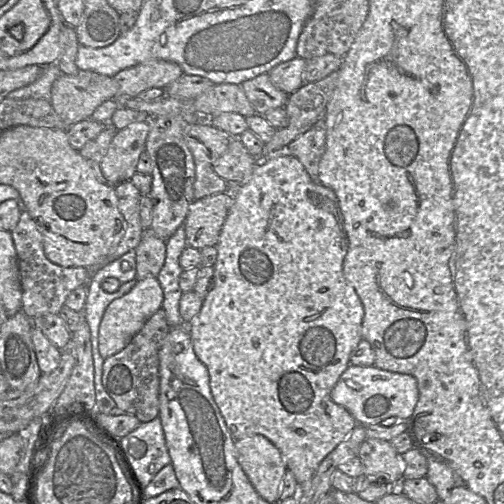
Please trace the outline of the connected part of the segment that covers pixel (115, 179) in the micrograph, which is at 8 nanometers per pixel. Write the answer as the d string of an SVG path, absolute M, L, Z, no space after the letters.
M147 121L134 123L118 130L101 163L106 183L111 186L129 181L137 172L137 164L150 131Z

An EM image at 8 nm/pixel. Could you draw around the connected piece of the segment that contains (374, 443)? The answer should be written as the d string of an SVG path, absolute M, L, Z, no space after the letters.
M366 438L358 452L364 466L364 476L381 475L391 483L404 478L404 459L386 440Z

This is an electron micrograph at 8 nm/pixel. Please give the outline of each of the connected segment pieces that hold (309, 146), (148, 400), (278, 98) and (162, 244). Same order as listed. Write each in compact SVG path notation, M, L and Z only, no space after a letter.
M318 120L308 131L293 140L287 152L296 157L314 181L318 181L319 165L326 148L326 122Z
M160 308L144 324L143 328L132 338L130 343L120 352L104 359L102 383L115 401L116 406L127 414L136 416L140 422L149 422L159 415L159 349L162 341L170 330L167 316L163 308Z
M260 74L257 77L240 84L256 114L263 115L278 107L285 107L288 94L277 89L269 75Z
M145 229L141 242L135 248L136 280L157 278L166 257L166 242L156 236L151 229Z

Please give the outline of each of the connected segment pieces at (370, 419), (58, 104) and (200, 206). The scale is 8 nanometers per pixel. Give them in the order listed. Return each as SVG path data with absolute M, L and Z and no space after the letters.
M350 364L331 391L333 402L344 407L363 426L379 424L390 417L409 420L418 398L418 384L412 375L390 372L374 365Z
M79 70L75 75L61 74L51 89L51 104L70 127L91 118L105 101L120 96L120 87L113 77Z
M227 192L194 200L190 204L188 214L184 221L187 246L198 249L199 251L204 247L215 247L233 203L233 196Z

